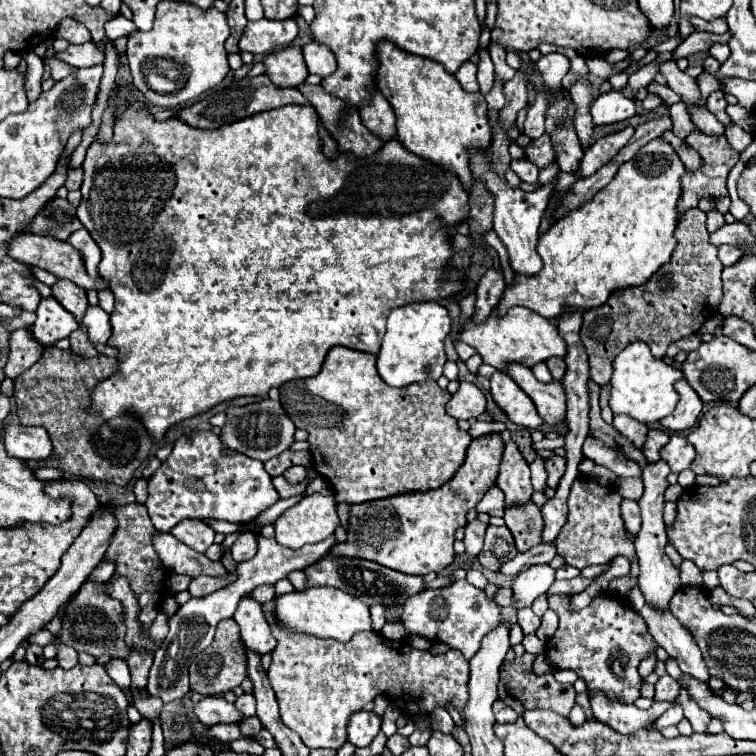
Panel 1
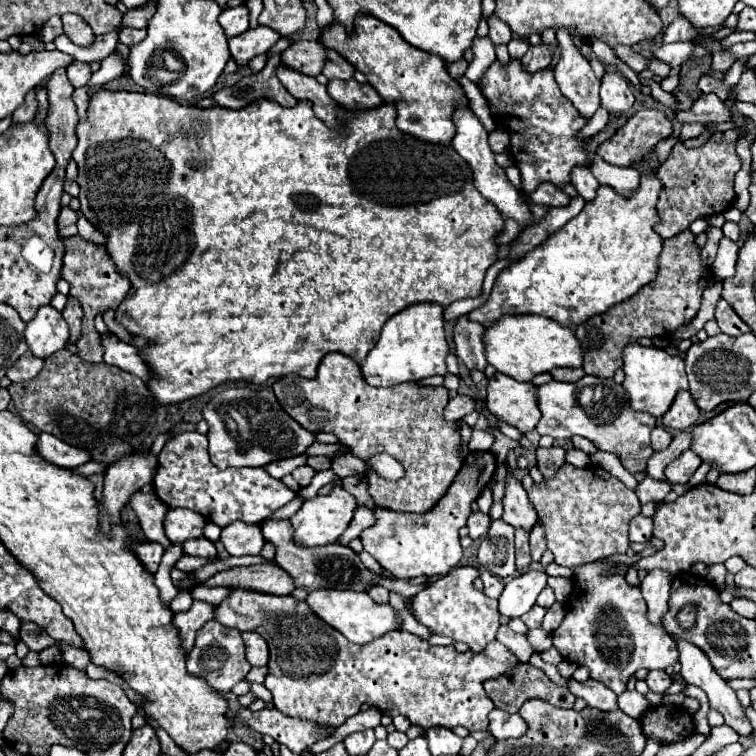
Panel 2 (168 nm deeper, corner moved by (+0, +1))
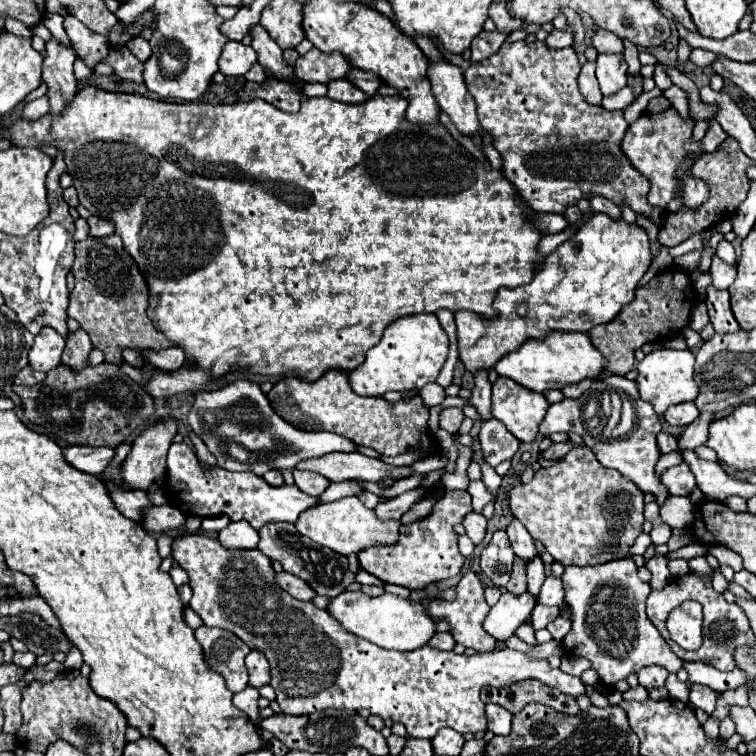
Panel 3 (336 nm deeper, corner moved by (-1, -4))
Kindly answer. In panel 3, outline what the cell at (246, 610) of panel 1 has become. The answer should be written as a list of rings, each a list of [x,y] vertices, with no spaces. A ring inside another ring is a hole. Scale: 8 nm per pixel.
[[[252,650],[246,656],[246,666],[248,666],[248,674],[250,674],[250,686],[260,688],[260,686],[270,684],[270,664],[262,652]]]

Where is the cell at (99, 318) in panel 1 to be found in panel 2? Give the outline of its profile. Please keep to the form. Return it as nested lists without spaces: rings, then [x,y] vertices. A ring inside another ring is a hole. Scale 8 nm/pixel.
[[[101,333],[101,343],[105,349],[105,355],[103,355],[105,363],[115,365],[123,371],[129,371],[129,373],[141,377],[143,381],[149,381],[149,367],[139,357],[137,347],[133,347],[133,345],[129,347],[129,343],[121,341],[113,333]]]

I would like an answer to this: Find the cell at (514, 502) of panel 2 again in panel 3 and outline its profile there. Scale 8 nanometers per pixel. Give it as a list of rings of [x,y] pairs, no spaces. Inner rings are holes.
[[[512,520],[506,532],[508,532],[508,538],[510,538],[512,550],[520,560],[524,560],[528,564],[534,556],[538,556],[538,550],[534,546],[534,538],[528,534],[528,530],[522,526],[522,522]]]

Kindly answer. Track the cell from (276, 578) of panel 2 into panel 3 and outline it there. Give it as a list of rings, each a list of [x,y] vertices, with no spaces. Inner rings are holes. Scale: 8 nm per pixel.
[[[280,572],[280,574],[276,574],[276,580],[278,580],[278,584],[280,584],[290,596],[294,596],[296,600],[312,600],[312,598],[316,596],[316,592],[314,592],[304,580],[296,578],[296,576],[290,574],[290,572]]]

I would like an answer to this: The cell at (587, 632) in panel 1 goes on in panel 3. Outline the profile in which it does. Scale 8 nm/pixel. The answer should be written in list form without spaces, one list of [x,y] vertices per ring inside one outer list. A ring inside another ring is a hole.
[[[632,558],[610,560],[588,568],[568,566],[562,574],[562,582],[566,588],[564,602],[572,610],[572,630],[562,642],[572,656],[584,656],[592,662],[602,684],[614,686],[628,674],[652,664],[664,666],[668,672],[682,668],[682,660],[676,658],[646,616],[646,598],[652,588],[638,578],[638,566]]]

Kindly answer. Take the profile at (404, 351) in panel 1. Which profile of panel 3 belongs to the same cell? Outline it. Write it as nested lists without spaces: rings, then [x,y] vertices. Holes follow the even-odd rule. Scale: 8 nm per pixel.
[[[436,314],[404,316],[384,330],[382,340],[366,354],[364,364],[348,374],[348,382],[352,390],[360,396],[382,396],[390,390],[420,390],[428,382],[436,382],[446,356],[448,336],[440,326]]]

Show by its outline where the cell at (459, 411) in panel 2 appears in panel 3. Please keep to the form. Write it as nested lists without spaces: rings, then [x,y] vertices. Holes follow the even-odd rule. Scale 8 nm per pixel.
[[[446,408],[440,414],[440,428],[448,430],[450,434],[456,434],[462,420],[464,420],[464,414],[460,408]]]

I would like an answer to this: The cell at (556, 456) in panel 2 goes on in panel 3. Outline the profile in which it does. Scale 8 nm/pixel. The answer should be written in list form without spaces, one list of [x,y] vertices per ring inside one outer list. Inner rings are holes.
[[[562,442],[562,444],[552,444],[548,450],[544,450],[540,456],[544,458],[544,460],[560,460],[560,458],[564,458],[570,450],[572,450],[574,446],[572,446],[572,442]]]

